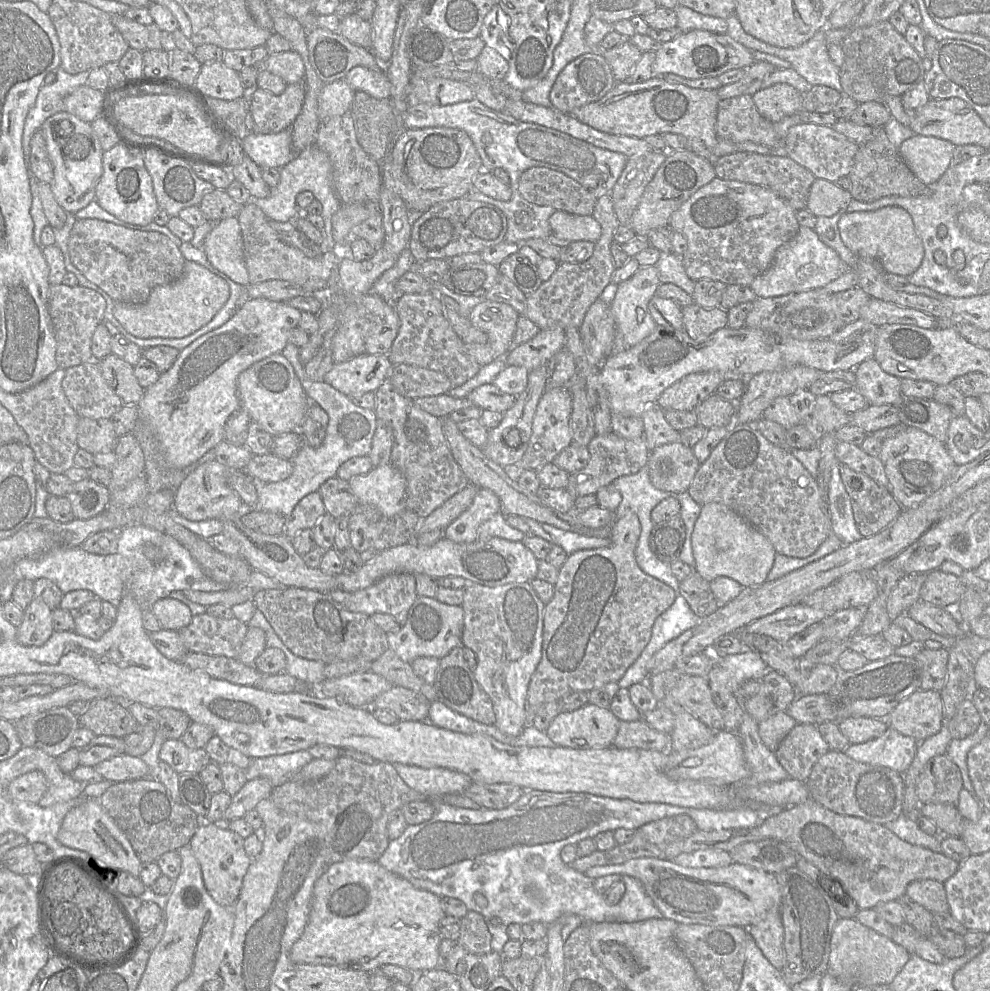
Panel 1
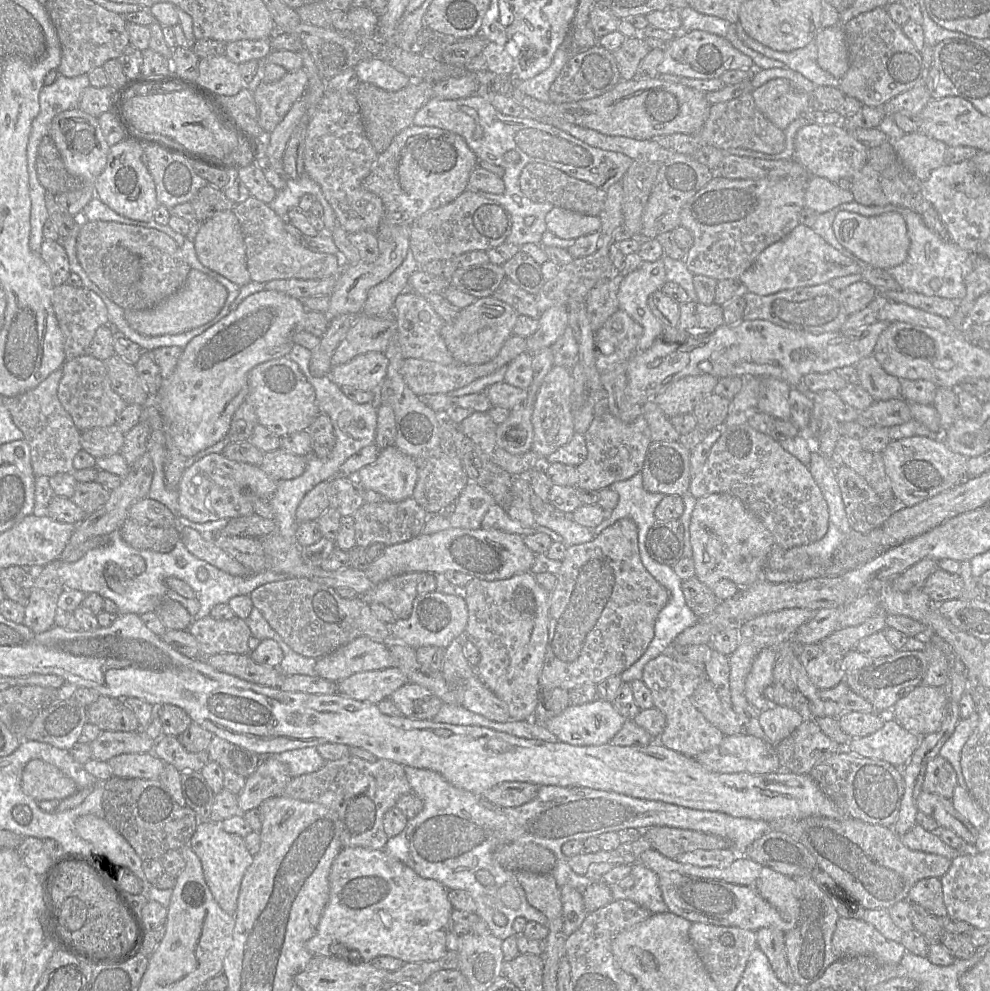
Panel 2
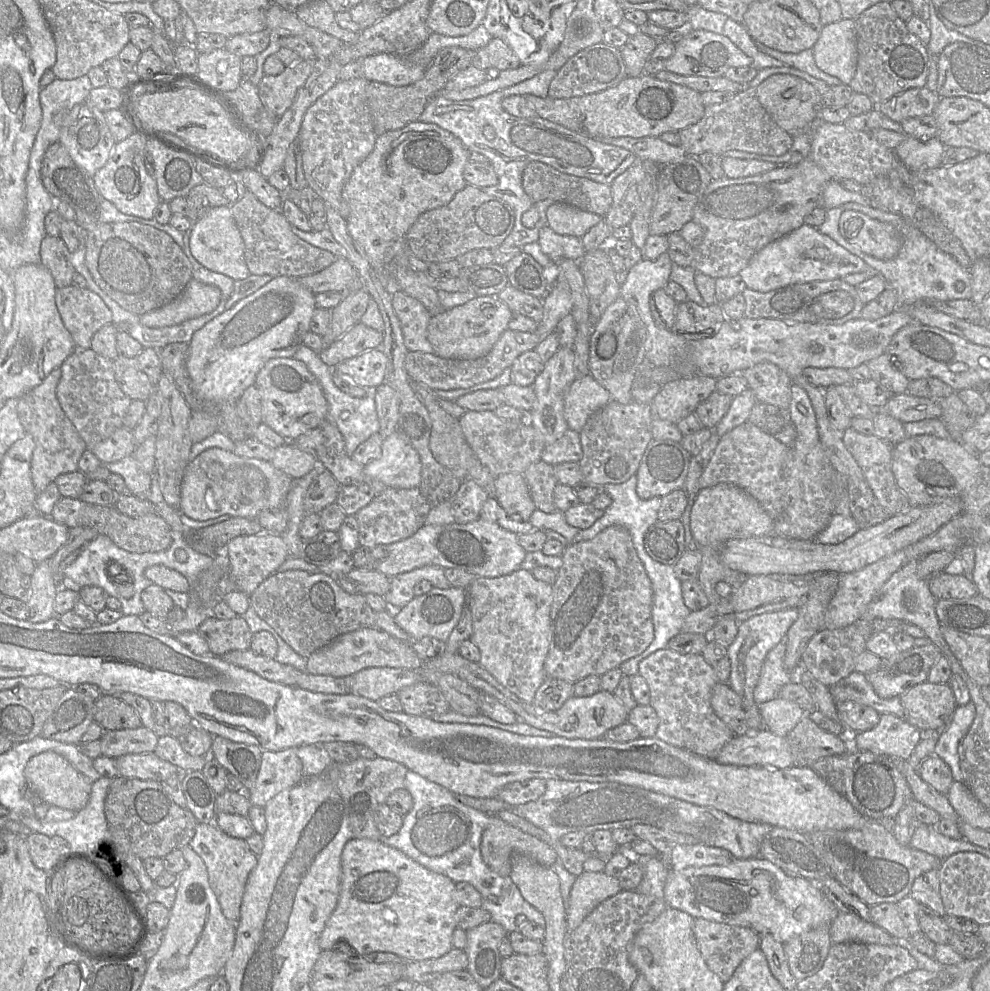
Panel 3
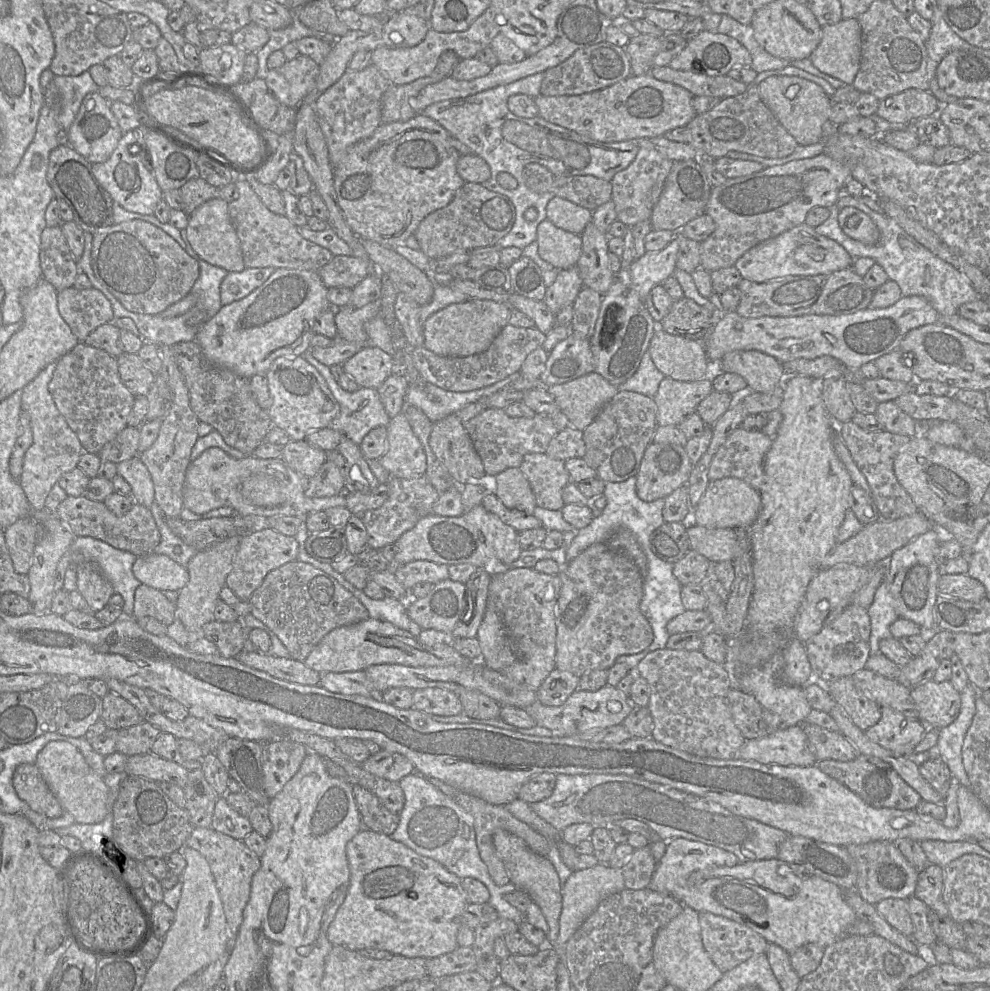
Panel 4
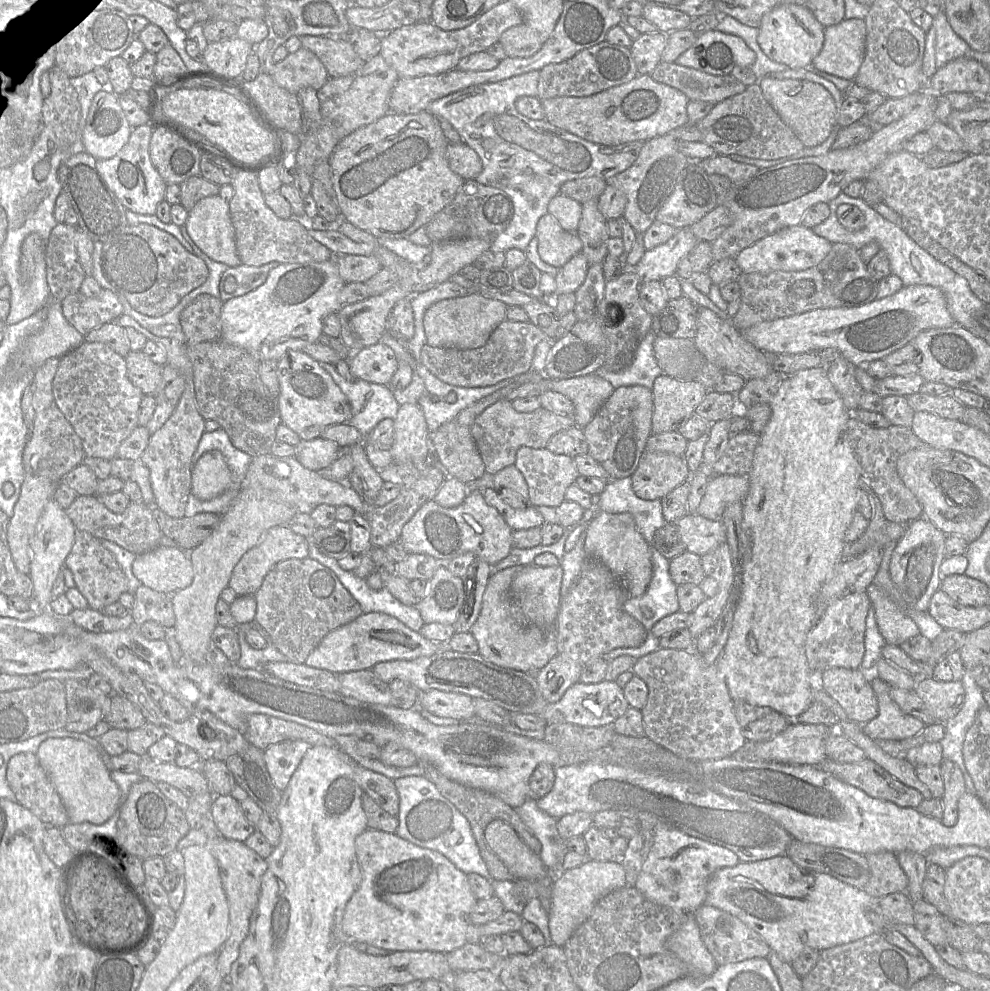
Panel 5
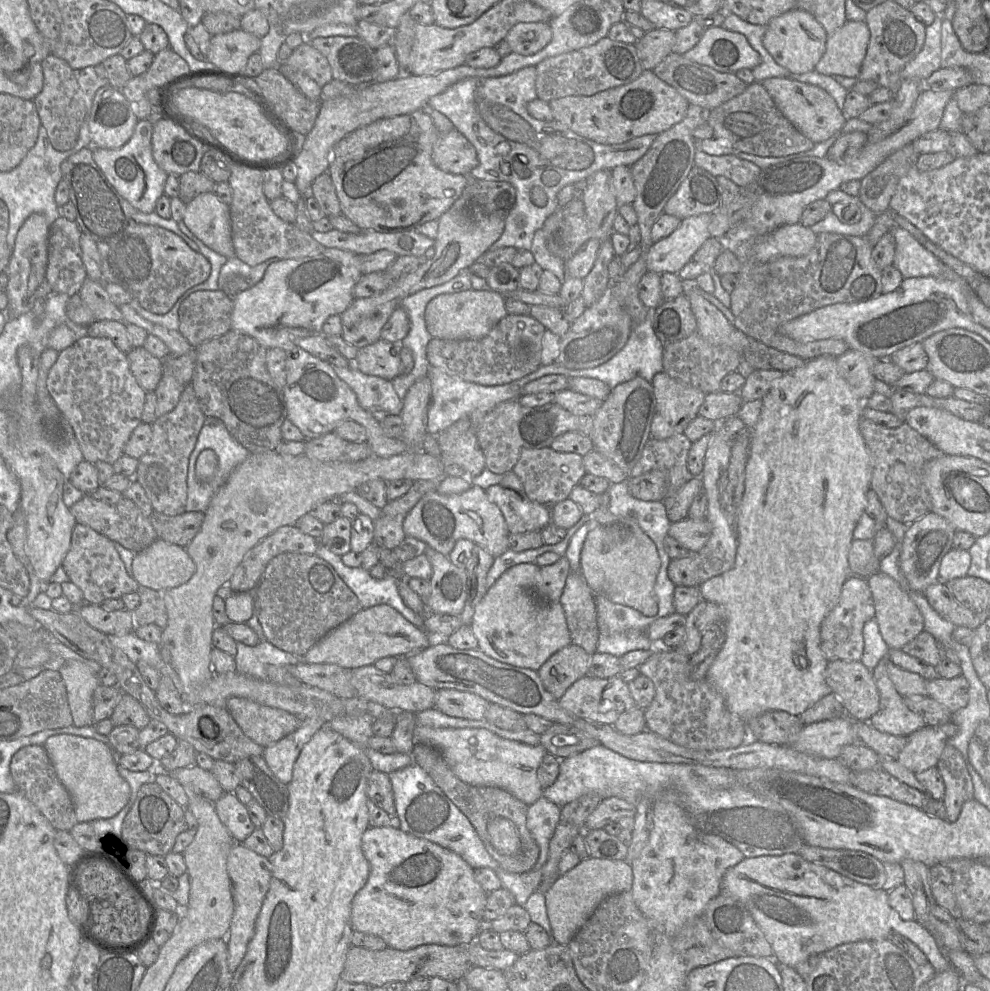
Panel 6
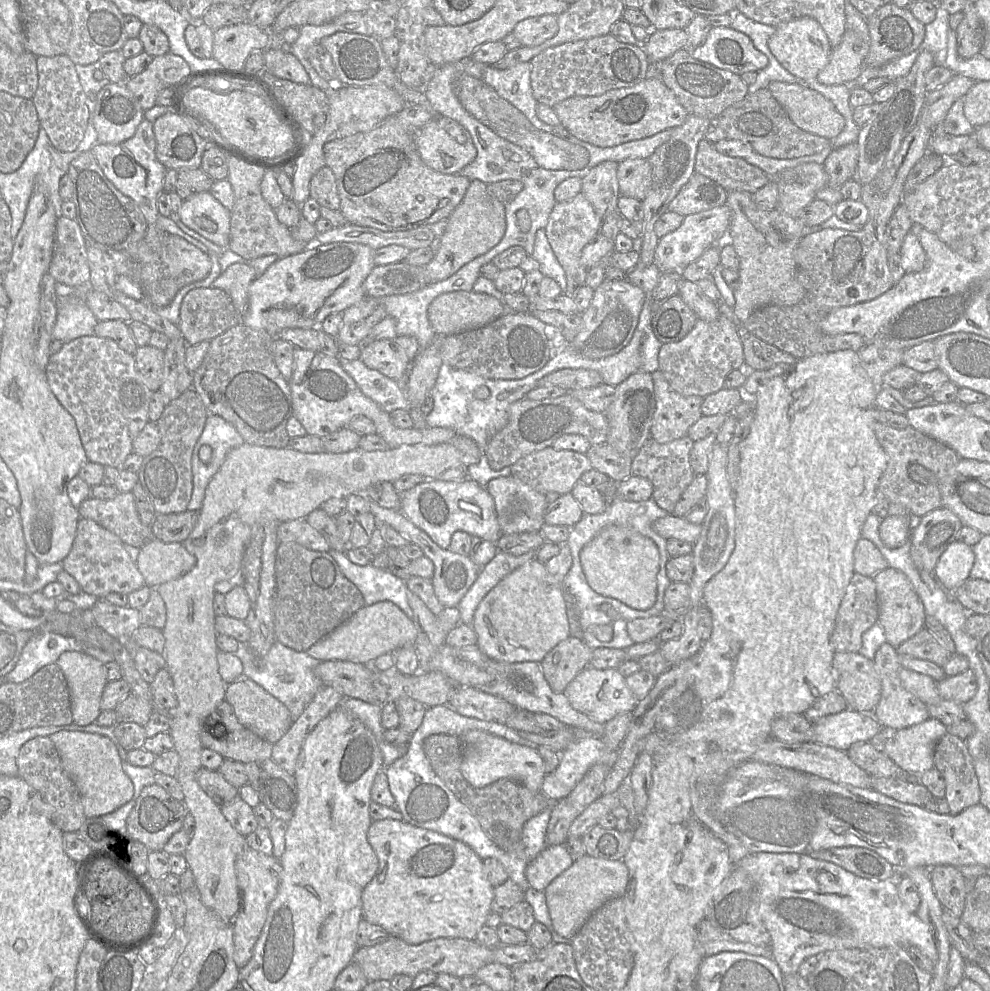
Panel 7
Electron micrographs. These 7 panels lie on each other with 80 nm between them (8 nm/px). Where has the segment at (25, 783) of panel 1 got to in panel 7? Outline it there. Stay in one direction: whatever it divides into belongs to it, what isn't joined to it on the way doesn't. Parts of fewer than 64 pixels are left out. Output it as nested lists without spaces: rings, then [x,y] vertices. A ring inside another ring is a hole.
[[[66,730],[49,737],[60,755],[64,770],[79,791],[86,818],[111,813],[132,799],[133,783],[122,768],[115,744],[108,737],[97,733]]]

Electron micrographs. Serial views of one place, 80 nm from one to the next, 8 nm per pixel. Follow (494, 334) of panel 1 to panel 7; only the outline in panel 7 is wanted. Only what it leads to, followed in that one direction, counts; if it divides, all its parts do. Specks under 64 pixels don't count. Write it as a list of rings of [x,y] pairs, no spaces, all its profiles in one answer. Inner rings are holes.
[[[458,291],[433,299],[427,317],[437,336],[449,336],[475,330],[504,315],[501,302],[485,293]]]

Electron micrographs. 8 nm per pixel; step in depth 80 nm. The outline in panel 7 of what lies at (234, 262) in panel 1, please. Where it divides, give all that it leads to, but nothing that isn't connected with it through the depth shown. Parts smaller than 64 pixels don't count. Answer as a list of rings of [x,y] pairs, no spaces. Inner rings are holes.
[[[209,191],[184,199],[176,215],[187,227],[204,238],[222,248],[228,248],[230,210]]]

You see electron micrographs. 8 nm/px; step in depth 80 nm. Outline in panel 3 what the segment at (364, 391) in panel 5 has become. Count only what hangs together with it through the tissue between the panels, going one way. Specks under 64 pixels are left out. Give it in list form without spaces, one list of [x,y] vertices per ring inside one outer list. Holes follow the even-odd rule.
[[[302,345],[294,354],[293,358],[305,363],[308,370],[318,380],[328,403],[328,419],[330,419],[343,435],[346,453],[352,456],[356,448],[371,435],[379,432],[380,423],[375,405],[375,389],[368,389],[363,398],[352,397],[341,391],[333,381],[331,370],[318,356],[318,352]]]

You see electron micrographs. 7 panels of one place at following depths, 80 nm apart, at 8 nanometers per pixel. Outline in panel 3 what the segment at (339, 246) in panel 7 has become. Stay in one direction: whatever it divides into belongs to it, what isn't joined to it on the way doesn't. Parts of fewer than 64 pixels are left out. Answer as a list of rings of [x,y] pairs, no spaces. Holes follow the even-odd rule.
[[[273,277],[263,287],[239,300],[193,334],[186,368],[193,392],[201,403],[218,406],[224,402],[237,402],[245,389],[255,384],[256,376],[266,362],[279,357],[293,357],[304,345],[303,337],[310,331],[312,315],[317,307],[315,294],[303,287],[297,278]]]

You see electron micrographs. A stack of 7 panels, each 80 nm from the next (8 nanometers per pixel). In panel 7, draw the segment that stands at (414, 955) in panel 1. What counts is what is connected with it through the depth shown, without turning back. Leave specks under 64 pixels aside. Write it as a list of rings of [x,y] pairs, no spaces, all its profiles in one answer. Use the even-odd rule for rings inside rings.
[[[404,820],[372,821],[367,839],[378,858],[378,869],[362,892],[362,918],[381,926],[408,944],[436,938],[474,940],[491,913],[494,888],[483,871],[483,860],[465,843]]]

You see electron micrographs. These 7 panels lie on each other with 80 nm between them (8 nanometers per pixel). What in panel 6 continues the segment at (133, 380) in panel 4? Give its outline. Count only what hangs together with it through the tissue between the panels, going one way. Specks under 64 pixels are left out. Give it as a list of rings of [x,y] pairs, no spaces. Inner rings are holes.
[[[142,346],[133,348],[127,358],[137,383],[146,392],[154,392],[162,378],[163,360],[153,356]]]

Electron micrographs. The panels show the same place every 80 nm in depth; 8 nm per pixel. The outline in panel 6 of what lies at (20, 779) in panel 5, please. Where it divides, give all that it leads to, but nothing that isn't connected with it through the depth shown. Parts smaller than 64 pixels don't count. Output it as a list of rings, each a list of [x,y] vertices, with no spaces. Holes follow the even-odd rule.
[[[43,745],[19,749],[11,759],[10,773],[16,791],[34,804],[56,830],[70,831],[78,823],[72,799],[57,777]]]

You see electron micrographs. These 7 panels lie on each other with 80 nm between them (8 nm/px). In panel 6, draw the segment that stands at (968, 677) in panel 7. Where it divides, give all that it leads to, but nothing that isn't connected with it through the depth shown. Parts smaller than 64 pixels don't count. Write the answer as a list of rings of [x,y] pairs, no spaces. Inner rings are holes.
[[[961,674],[953,679],[934,678],[926,682],[927,696],[945,706],[953,714],[969,701],[969,683]]]

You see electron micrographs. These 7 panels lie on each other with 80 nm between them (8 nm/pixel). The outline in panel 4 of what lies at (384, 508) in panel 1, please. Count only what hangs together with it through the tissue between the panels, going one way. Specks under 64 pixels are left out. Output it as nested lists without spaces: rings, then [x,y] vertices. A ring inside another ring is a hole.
[[[403,412],[392,418],[387,427],[388,450],[378,460],[391,478],[419,478],[425,474],[424,449]]]

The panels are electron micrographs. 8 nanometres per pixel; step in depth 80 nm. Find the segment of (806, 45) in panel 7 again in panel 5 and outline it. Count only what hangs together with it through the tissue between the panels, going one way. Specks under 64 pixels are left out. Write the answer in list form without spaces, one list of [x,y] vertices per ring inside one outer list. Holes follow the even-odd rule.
[[[787,3],[763,15],[757,42],[771,60],[791,69],[805,69],[812,67],[813,59],[823,48],[824,29],[825,27],[810,10],[797,4]]]

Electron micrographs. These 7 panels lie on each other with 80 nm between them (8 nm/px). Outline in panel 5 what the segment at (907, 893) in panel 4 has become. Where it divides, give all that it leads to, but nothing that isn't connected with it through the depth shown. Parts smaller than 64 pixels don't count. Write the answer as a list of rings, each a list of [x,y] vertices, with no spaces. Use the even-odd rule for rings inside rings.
[[[872,853],[866,858],[871,870],[870,879],[862,888],[866,893],[880,899],[894,892],[906,891],[908,878],[895,853]]]

